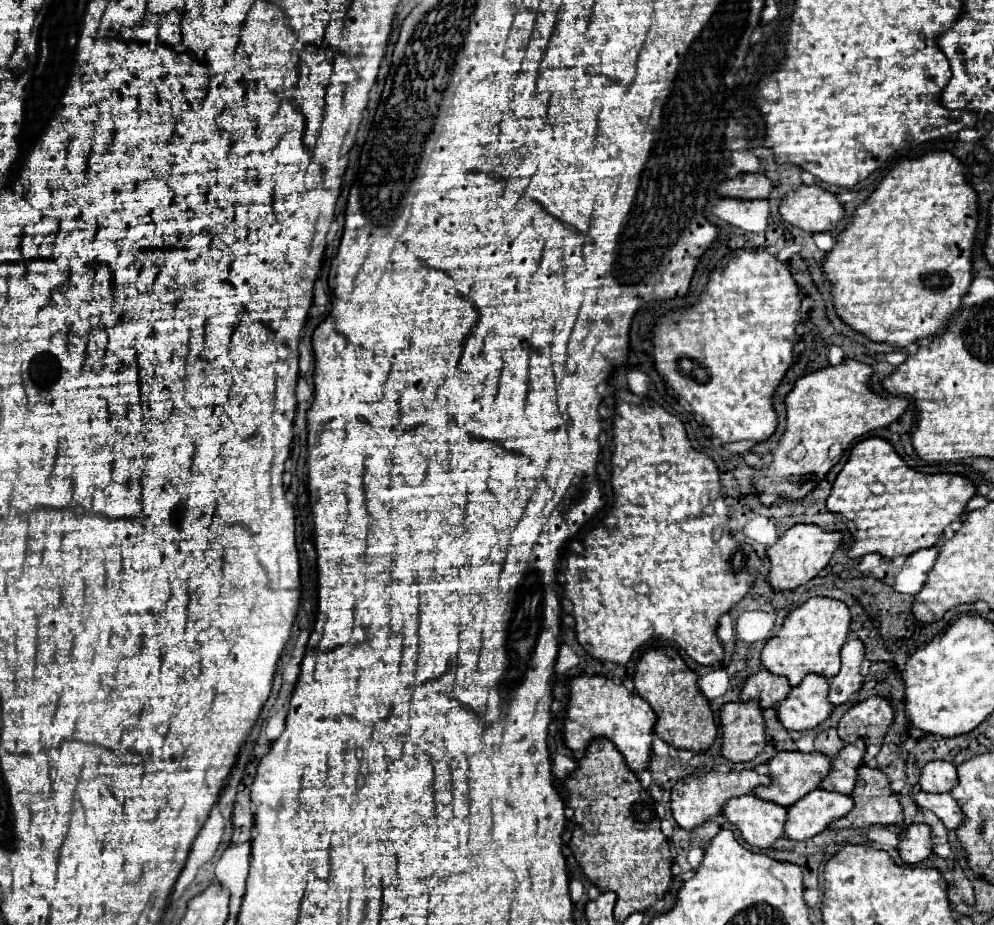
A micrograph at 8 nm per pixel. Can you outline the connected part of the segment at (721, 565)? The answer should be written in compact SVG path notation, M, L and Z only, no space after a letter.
M619 388L615 392L615 418L613 418L613 442L615 442L615 450L611 456L613 462L613 472L611 472L611 486L613 486L613 494L615 494L615 502L613 508L605 514L605 518L589 532L583 534L581 544L583 544L583 552L581 554L573 554L569 552L567 556L563 556L563 566L561 572L565 576L563 582L563 596L567 600L571 600L573 610L571 616L575 618L575 634L577 634L577 642L585 648L585 652L597 660L609 660L615 664L625 666L631 658L631 654L637 648L649 646L655 640L667 640L667 642L677 642L689 658L693 658L697 664L713 664L717 660L723 658L723 648L719 644L717 638L717 620L721 614L729 612L753 586L757 570L761 568L761 558L755 554L755 550L751 546L739 546L735 542L735 538L731 536L731 532L727 530L727 520L729 520L729 506L725 504L723 496L721 496L721 486L719 486L719 470L715 466L715 462L707 456L697 452L689 438L687 432L681 424L679 418L671 416L669 412L665 412L657 402L653 402L651 398L641 398L631 394L627 388Z

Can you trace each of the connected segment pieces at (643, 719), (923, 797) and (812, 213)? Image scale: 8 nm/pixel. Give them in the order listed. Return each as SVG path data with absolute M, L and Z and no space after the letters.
M579 674L571 678L567 686L569 686L569 706L563 722L565 746L573 752L583 752L593 738L605 736L623 754L627 766L633 772L645 770L651 756L651 740L655 726L653 708L641 696L637 694L633 696L633 692L627 692L623 684L615 684L611 678L605 676Z
M919 792L915 796L915 804L917 804L919 810L931 810L933 814L937 814L937 818L949 830L955 830L957 826L963 824L961 808L953 800L951 794L927 794L927 792Z
M799 186L789 190L779 212L785 222L805 232L827 232L843 218L843 206L821 186Z

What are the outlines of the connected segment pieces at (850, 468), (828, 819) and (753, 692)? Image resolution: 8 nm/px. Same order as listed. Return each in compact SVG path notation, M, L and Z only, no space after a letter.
M867 438L851 448L849 460L827 498L827 510L843 514L855 524L853 546L847 550L851 558L879 554L885 560L893 560L935 546L943 528L961 518L973 496L975 486L967 478L957 474L915 472L905 466L887 440Z
M817 788L787 808L785 838L809 840L823 832L833 820L845 816L851 808L851 796Z
M759 670L745 680L739 700L757 700L759 706L765 710L781 702L789 694L787 690L791 690L791 686L785 676L771 674L769 670Z

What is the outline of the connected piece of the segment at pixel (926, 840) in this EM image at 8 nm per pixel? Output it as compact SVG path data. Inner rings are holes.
M911 824L899 836L899 856L907 864L917 864L931 854L931 830L925 824Z

